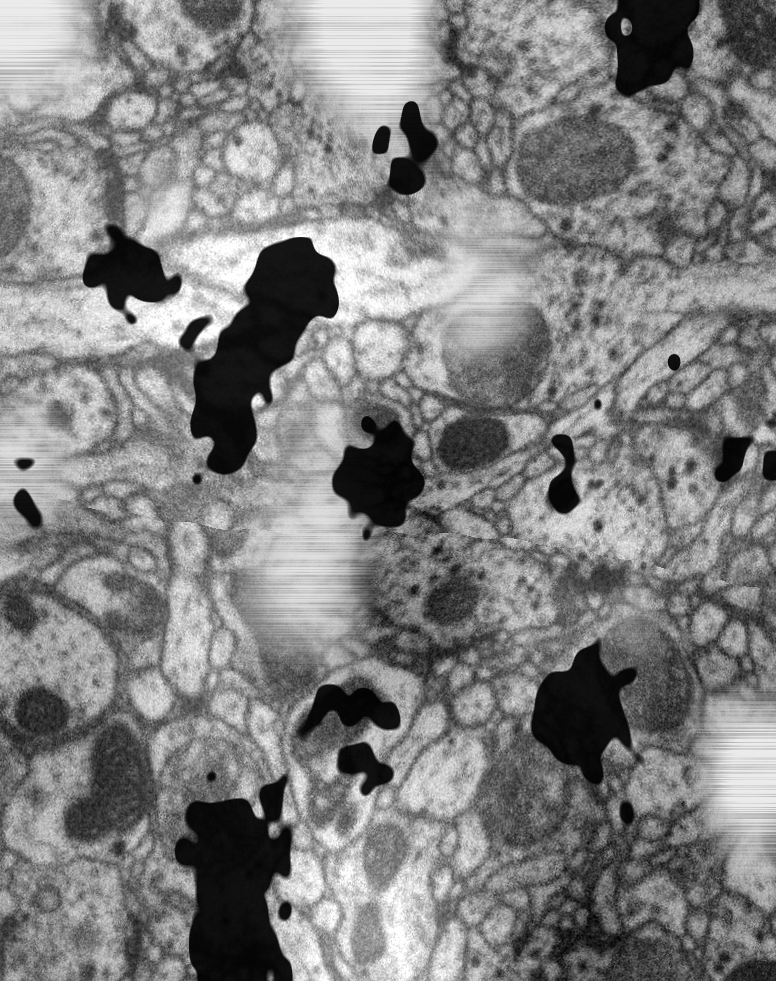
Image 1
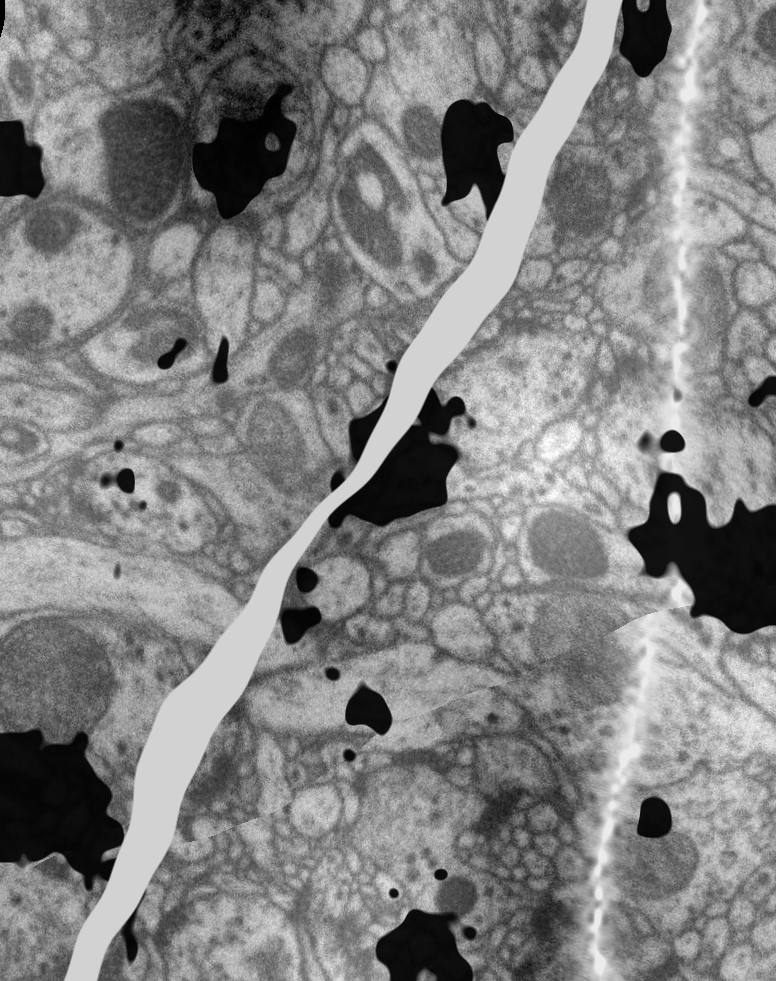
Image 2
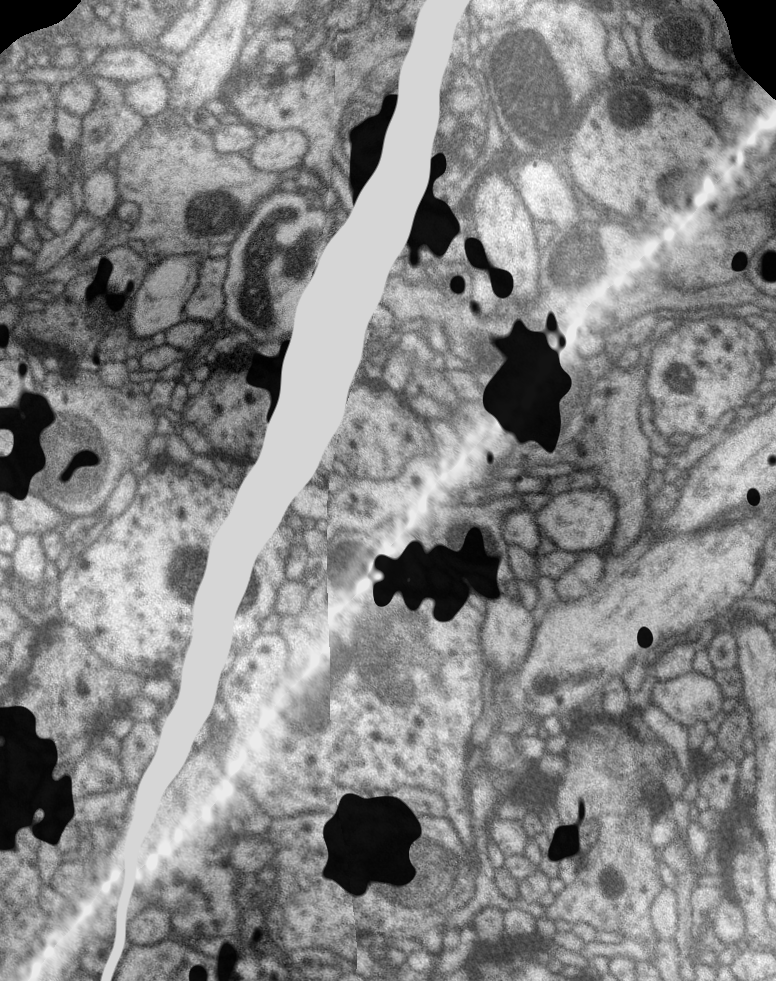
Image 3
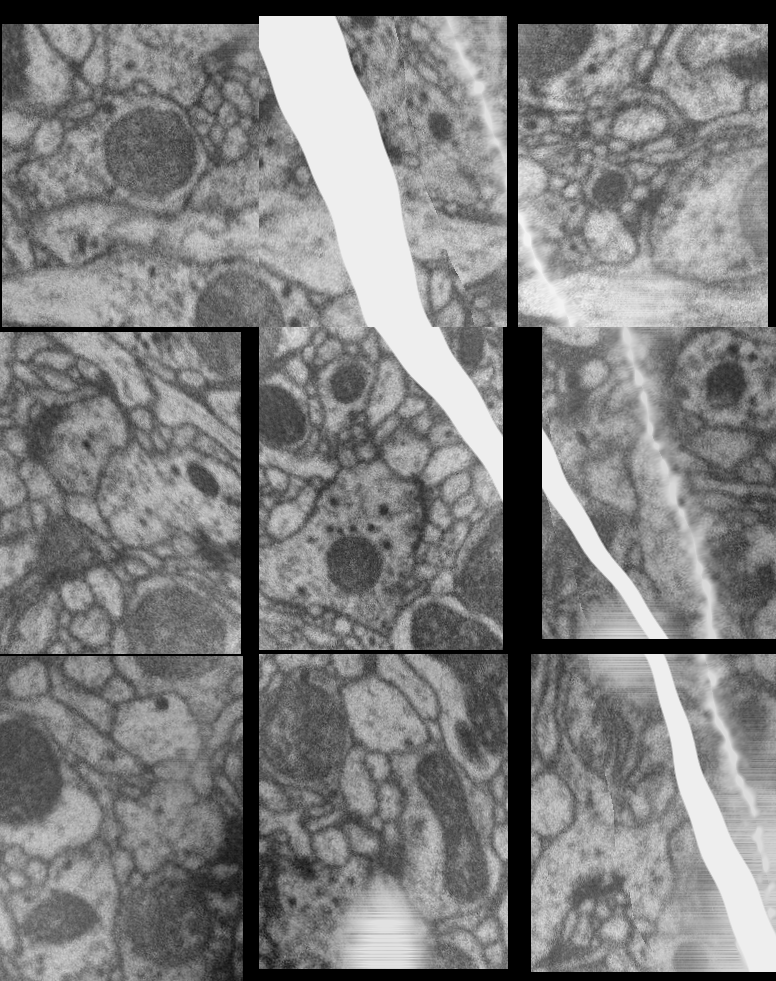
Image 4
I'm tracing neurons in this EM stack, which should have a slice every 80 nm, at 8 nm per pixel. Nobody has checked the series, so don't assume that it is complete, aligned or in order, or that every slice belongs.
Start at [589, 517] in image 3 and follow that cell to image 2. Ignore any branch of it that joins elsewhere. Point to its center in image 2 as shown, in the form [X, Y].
[334, 588]

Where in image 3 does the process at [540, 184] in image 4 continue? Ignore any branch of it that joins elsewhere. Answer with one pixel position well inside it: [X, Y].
[693, 697]

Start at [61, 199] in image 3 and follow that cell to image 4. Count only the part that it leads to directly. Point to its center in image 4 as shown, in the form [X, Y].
[329, 846]

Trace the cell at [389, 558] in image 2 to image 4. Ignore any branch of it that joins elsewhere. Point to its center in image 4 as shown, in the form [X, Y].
[386, 393]

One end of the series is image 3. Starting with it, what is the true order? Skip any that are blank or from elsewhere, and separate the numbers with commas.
3, 2, 1, 4

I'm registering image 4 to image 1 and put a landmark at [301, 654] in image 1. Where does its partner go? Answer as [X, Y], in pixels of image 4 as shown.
[476, 570]

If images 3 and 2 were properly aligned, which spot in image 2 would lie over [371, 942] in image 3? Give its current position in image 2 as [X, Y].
[719, 910]

